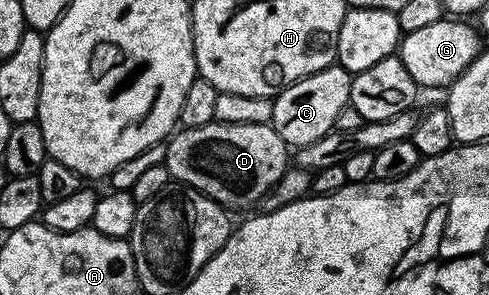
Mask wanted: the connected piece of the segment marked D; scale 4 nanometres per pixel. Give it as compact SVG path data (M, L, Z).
M215 121L199 127L182 127L177 133L171 134L166 143L164 166L170 170L171 180L188 187L195 187L197 191L221 203L227 209L253 208L286 172L288 166L286 151L288 152L288 144L278 136L276 129L270 123L232 125Z

